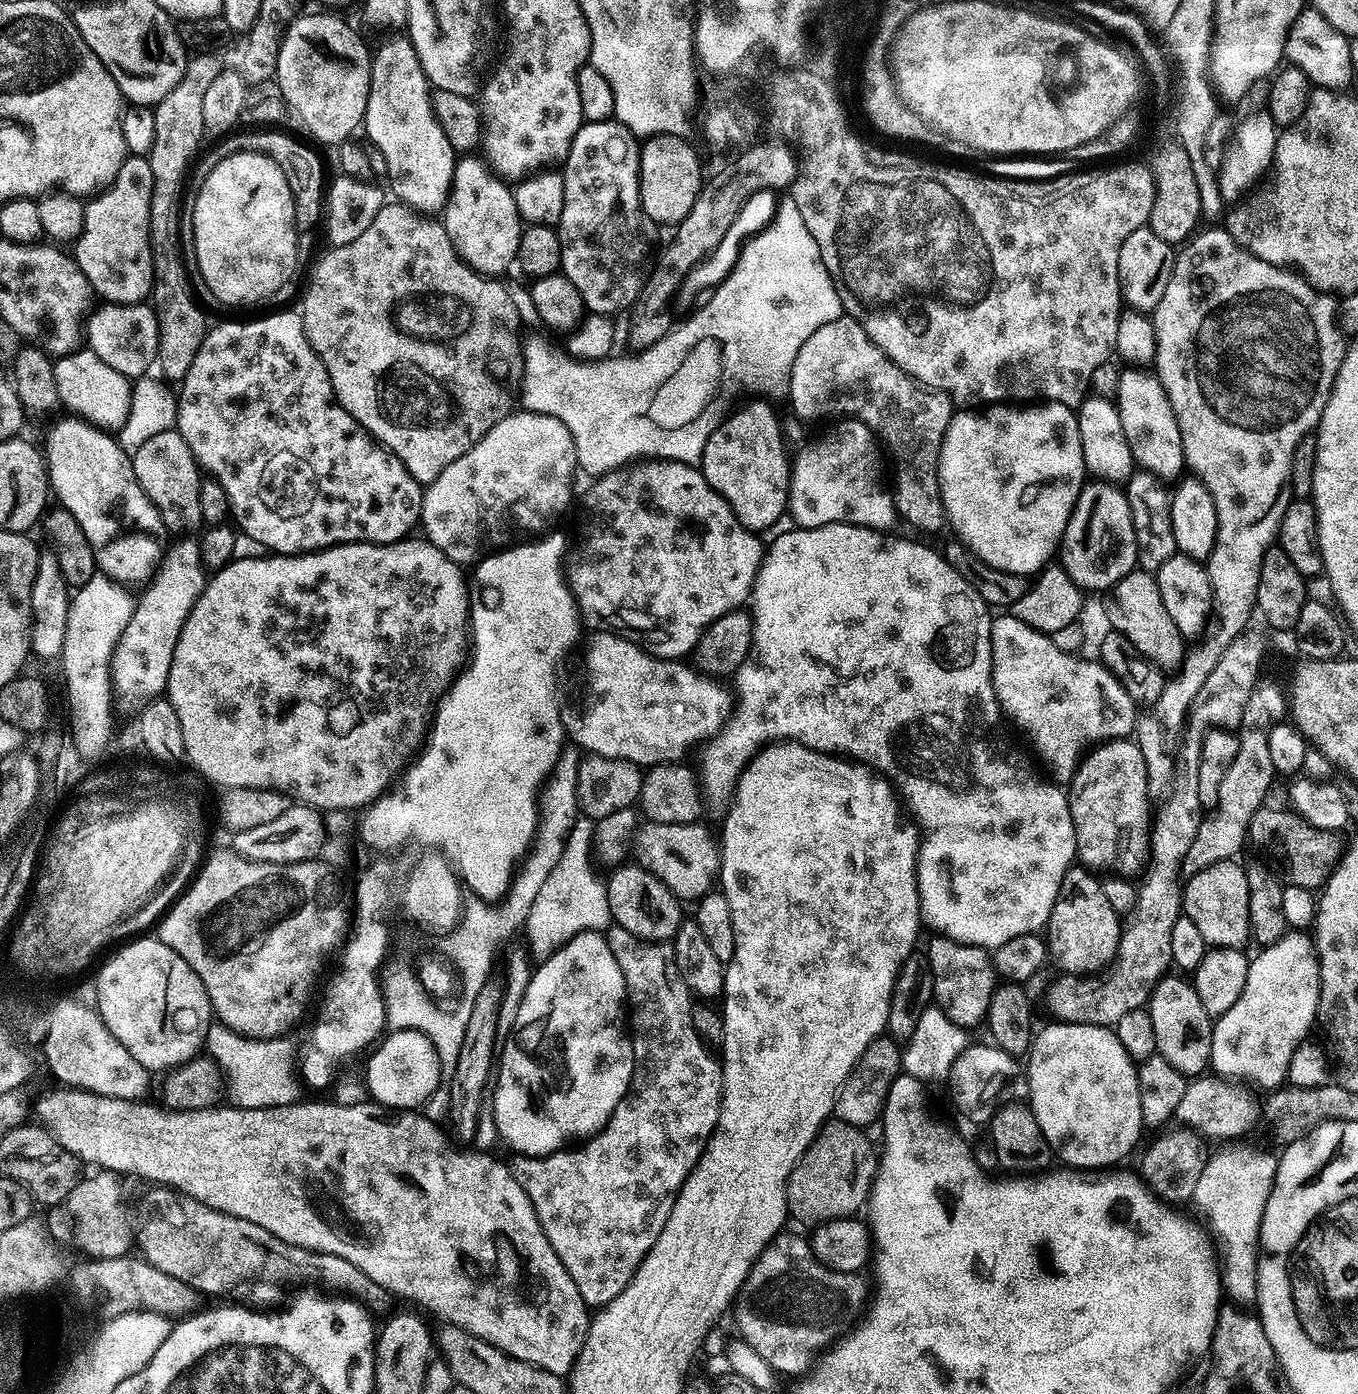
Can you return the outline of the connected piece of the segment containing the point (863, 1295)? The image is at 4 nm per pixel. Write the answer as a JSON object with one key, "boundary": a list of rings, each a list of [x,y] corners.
{"boundary":[[[785,1230],[776,1236],[764,1249],[763,1254],[752,1264],[752,1271],[740,1287],[740,1295],[734,1301],[736,1320],[740,1323],[739,1335],[755,1352],[762,1354],[773,1373],[785,1372],[796,1376],[812,1364],[812,1359],[827,1344],[835,1345],[849,1331],[848,1308],[860,1308],[868,1296],[868,1284],[863,1275],[854,1272],[832,1272],[816,1261],[812,1245],[800,1236],[791,1236]]]}

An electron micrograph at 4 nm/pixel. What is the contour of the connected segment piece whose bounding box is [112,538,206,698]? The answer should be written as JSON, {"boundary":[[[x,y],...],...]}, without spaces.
{"boundary":[[[176,538],[172,545],[163,549],[160,563],[147,581],[145,590],[135,601],[130,622],[126,622],[126,630],[122,630],[122,638],[118,638],[116,649],[112,655],[112,686],[117,693],[124,696],[144,696],[156,698],[168,687],[170,662],[174,662],[174,646],[178,646],[178,638],[182,634],[182,626],[186,626],[186,618],[190,618],[190,610],[198,602],[206,583],[206,567],[200,553],[200,541]]]}

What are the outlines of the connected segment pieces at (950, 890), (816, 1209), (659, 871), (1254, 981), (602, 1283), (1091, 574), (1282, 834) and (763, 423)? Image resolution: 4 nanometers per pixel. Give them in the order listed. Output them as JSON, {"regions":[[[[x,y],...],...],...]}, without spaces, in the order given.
{"regions":[[[[827,524],[817,528],[792,526],[789,532],[774,537],[772,545],[767,545],[756,580],[752,583],[750,597],[752,652],[734,674],[734,681],[740,690],[738,705],[727,727],[703,749],[702,786],[709,797],[731,797],[748,761],[769,742],[805,744],[807,748],[819,752],[839,754],[874,766],[875,771],[889,781],[902,797],[907,811],[913,812],[911,815],[922,833],[916,881],[923,923],[936,928],[932,930],[951,940],[993,950],[1019,935],[1039,933],[1047,925],[1063,875],[1078,856],[1068,796],[1060,789],[1063,787],[1059,783],[1048,778],[1043,780],[1036,773],[1037,765],[1033,757],[1027,751],[1024,753],[1008,737],[1006,729],[1000,728],[1002,711],[992,685],[994,616],[990,605],[980,597],[978,590],[974,590],[974,586],[970,586],[970,582],[966,582],[966,578],[962,578],[962,574],[958,574],[958,570],[954,570],[954,566],[950,566],[950,562],[944,560],[937,549],[935,552],[916,540],[892,540],[888,544],[884,536],[887,535],[883,531],[866,528],[863,524]]],[[[835,1118],[829,1119],[821,1128],[788,1179],[788,1215],[793,1221],[815,1226],[831,1220],[846,1220],[855,1217],[859,1213],[856,1211],[865,1207],[878,1171],[878,1152],[872,1149],[868,1134],[865,1129],[855,1128]]],[[[648,822],[645,825],[645,828],[643,825],[638,832],[638,844],[640,840],[638,863],[641,868],[657,876],[681,902],[687,902],[687,900],[695,902],[713,891],[720,874],[720,846],[714,832],[712,836],[711,830],[703,828],[703,823],[700,822],[694,824],[653,824]]],[[[1285,934],[1278,942],[1271,945],[1269,948],[1265,948],[1263,950],[1257,951],[1257,956],[1254,955],[1249,959],[1248,961],[1248,973],[1246,974],[1246,986],[1242,986],[1242,994],[1238,998],[1238,1002],[1234,1002],[1234,1006],[1230,1006],[1230,1010],[1226,1010],[1226,1014],[1222,1014],[1221,1016],[1215,1017],[1214,1023],[1212,1025],[1212,1059],[1210,1061],[1210,1068],[1213,1073],[1217,1077],[1225,1078],[1224,1076],[1233,1076],[1236,1080],[1249,1080],[1252,1084],[1257,1084],[1258,1087],[1264,1088],[1263,1090],[1275,1090],[1281,1085],[1285,1083],[1288,1079],[1288,1067],[1290,1066],[1290,1058],[1294,1054],[1294,1050],[1297,1048],[1298,1045],[1300,1045],[1301,1042],[1303,1042],[1306,1039],[1309,1039],[1310,1033],[1308,1032],[1311,1030],[1311,1028],[1314,1028],[1314,1025],[1317,1023],[1316,1019],[1316,1011],[1318,1010],[1318,998],[1320,997],[1320,964],[1316,961],[1316,953],[1314,951],[1314,944],[1311,939],[1308,940],[1306,937],[1307,935],[1304,934]]],[[[615,926],[607,929],[606,937],[622,970],[626,1004],[630,1009],[634,1074],[628,1092],[604,1128],[579,1146],[552,1152],[549,1156],[516,1154],[510,1160],[512,1176],[530,1198],[538,1222],[550,1246],[554,1246],[554,1254],[558,1254],[562,1266],[566,1266],[585,1304],[596,1310],[622,1294],[642,1258],[646,1258],[650,1246],[654,1246],[658,1234],[662,1234],[662,1226],[666,1226],[666,1218],[670,1218],[680,1187],[696,1169],[716,1128],[724,1089],[721,1061],[707,1052],[705,1041],[694,1030],[694,996],[678,970],[671,943],[643,940],[630,934],[630,930]]],[[[1098,479],[1085,483],[1070,514],[1064,539],[1060,541],[1058,560],[1082,590],[1111,590],[1127,572],[1137,567],[1134,518],[1123,487]]],[[[1261,806],[1250,818],[1247,834],[1250,844],[1280,859],[1280,864],[1284,867],[1284,876],[1291,887],[1313,890],[1323,888],[1338,859],[1337,833],[1335,831],[1316,831],[1305,824],[1292,810],[1275,812],[1274,809],[1268,807]]],[[[752,400],[745,408],[731,412],[721,419],[710,434],[699,467],[706,482],[710,482],[712,489],[727,502],[738,522],[742,522],[742,526],[749,528],[751,532],[764,534],[771,524],[779,522],[780,515],[785,515],[788,506],[788,487],[792,481],[792,473],[790,456],[784,453],[784,432],[780,429],[780,420],[776,417],[775,410],[764,400]]]]}

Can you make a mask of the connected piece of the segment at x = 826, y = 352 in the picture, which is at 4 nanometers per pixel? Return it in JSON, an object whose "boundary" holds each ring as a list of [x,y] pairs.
{"boundary":[[[845,314],[834,322],[826,322],[802,342],[802,350],[794,358],[787,373],[788,396],[792,399],[792,412],[800,420],[832,420],[847,418],[860,420],[882,445],[892,459],[890,495],[897,517],[924,532],[936,532],[946,524],[942,494],[938,478],[940,451],[954,415],[954,401],[945,392],[925,388],[908,376],[879,346],[870,339],[857,320]]]}

